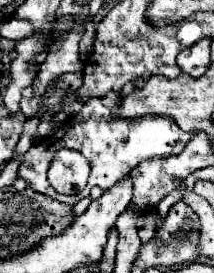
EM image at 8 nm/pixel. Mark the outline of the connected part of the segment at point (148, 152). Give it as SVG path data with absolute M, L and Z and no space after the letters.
M107 93L107 97L87 99L83 103L83 109L77 115L71 115L63 127L57 127L49 137L31 145L31 149L25 153L25 159L19 165L19 177L23 177L31 189L51 195L53 199L59 199L59 193L47 181L47 159L53 159L57 149L73 147L81 151L85 159L91 163L87 189L95 185L101 189L109 189L109 185L115 185L123 175L135 169L135 165L147 159L181 153L187 141L193 137L193 133L185 133L169 117L147 115L137 119L125 119L125 117L113 115L113 109L121 105L121 99L123 99L121 93Z

